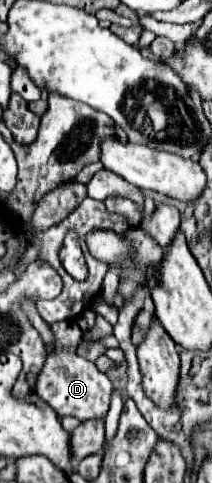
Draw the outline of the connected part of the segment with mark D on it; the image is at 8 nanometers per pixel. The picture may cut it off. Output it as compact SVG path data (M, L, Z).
M58 321L50 325L54 337L56 337L56 351L48 355L46 365L42 373L38 375L34 393L44 399L58 417L72 415L80 421L88 419L104 419L110 409L110 395L112 395L112 383L106 377L106 373L98 371L94 363L86 361L84 357L78 357L76 345L82 339L82 331L76 325L76 321Z

